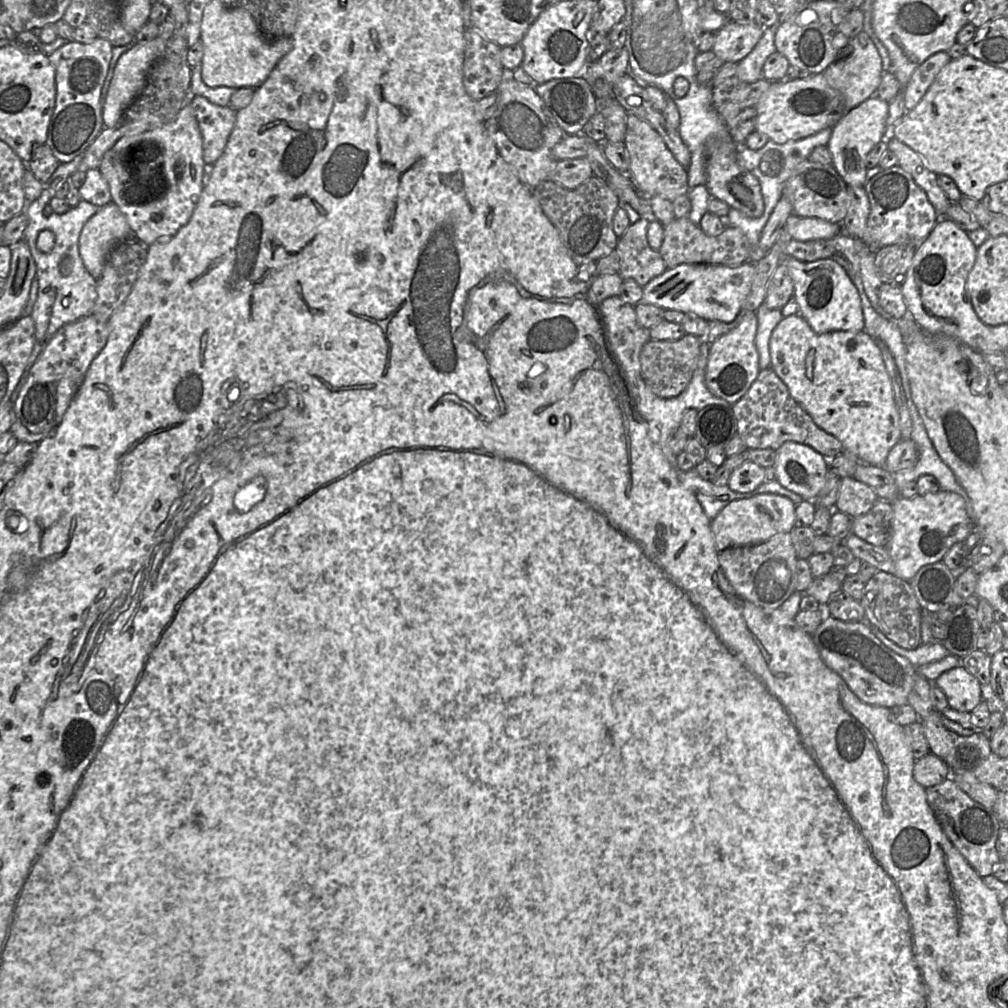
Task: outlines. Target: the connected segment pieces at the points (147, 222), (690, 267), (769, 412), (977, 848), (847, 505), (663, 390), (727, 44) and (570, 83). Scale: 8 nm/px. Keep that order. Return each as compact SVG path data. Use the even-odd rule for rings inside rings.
M190 97L188 102L181 108L179 114L169 124L137 135L120 138L108 151L105 152L98 169L109 186L112 202L119 207L126 217L131 228L132 236L134 236L136 240L148 247L156 241L163 241L175 236L180 228L189 222L205 187L205 164L203 161L202 136L190 103Z
M748 261L736 267L714 264L681 263L667 268L643 286L642 301L663 309L694 313L707 321L731 322L748 297L755 275L755 263Z
M770 367L760 370L746 394L733 404L736 433L748 449L778 449L784 442L793 441L812 447L830 459L843 452L842 443L819 428L810 415L792 398L787 386Z
M950 777L926 788L925 792L935 819L970 866L981 878L993 874L995 866L1002 860L997 850L998 832L1002 824L993 810L971 799Z
M854 477L840 479L835 509L851 518L867 513L878 500L875 491Z
M686 333L678 340L649 339L640 353L642 378L648 388L660 398L681 394L690 383L698 364L702 339Z
M728 21L715 33L712 51L723 62L738 63L747 56L763 35L757 23L737 24Z
M583 77L551 79L535 85L534 89L552 113L558 126L567 135L581 133L589 118L597 111L596 98Z

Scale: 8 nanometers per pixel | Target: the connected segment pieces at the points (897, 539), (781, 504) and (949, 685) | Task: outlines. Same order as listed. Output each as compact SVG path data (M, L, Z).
M939 490L912 498L900 496L892 502L892 510L886 549L894 562L894 575L906 581L921 567L941 561L955 543L965 541L974 530L965 500L951 491Z
M773 493L757 494L730 502L711 520L711 531L717 551L734 546L758 544L776 534L790 533L794 527L795 509L796 505L791 499Z
M964 666L942 673L934 682L945 694L950 708L972 712L983 700L981 685Z

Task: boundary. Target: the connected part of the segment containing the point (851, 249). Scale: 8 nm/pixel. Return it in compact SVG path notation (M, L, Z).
M842 231L830 239L798 241L791 239L784 248L783 254L792 256L803 262L812 262L819 259L833 259L840 264L861 292L861 305L867 301L862 277L860 273L860 256L855 246L855 237Z

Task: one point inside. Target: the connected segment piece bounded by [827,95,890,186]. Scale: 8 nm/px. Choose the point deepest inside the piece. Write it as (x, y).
(861, 128)

